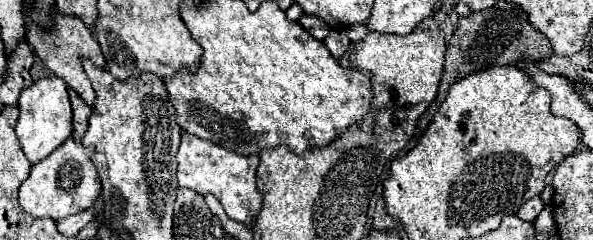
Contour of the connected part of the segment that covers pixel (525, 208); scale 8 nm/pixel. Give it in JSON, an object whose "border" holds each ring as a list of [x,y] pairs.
{"border":[[[536,196],[536,198],[530,198],[526,204],[522,204],[522,208],[518,210],[518,216],[526,222],[534,222],[536,216],[542,212],[542,208],[544,208],[544,202],[540,200],[540,196]]]}

